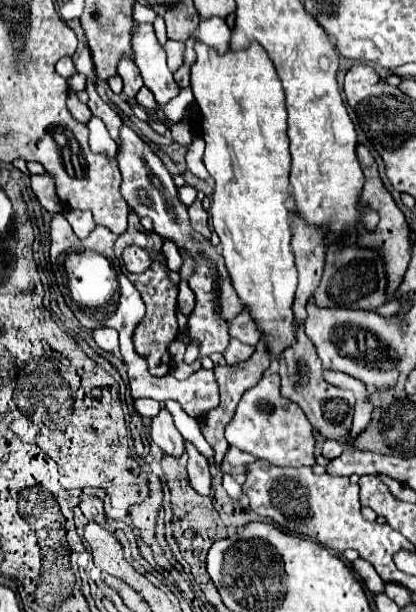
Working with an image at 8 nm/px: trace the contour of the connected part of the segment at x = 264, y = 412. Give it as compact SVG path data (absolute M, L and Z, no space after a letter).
M266 371L262 381L242 395L236 415L226 427L226 439L232 447L278 467L316 465L312 425L298 405L280 395L280 377L276 371Z

